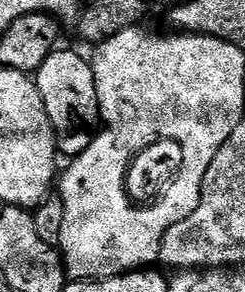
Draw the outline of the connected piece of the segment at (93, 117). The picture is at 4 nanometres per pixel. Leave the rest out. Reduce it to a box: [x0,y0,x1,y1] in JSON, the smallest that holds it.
[33,49,101,157]

